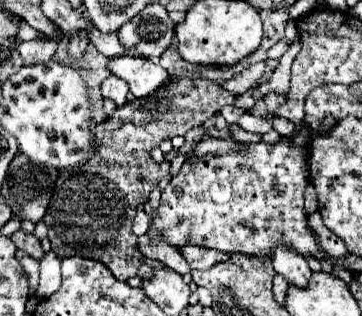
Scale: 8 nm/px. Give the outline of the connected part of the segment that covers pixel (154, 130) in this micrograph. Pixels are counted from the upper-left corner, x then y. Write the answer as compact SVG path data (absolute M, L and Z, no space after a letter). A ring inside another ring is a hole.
M170 78L158 94L152 94L150 98L136 98L132 102L126 102L122 108L118 108L112 118L96 126L94 134L94 152L92 158L80 166L66 168L60 172L52 200L48 204L44 222L48 226L48 240L52 244L52 252L62 260L66 256L84 256L92 260L104 262L110 272L118 280L128 280L138 274L138 268L142 266L144 254L138 250L138 236L130 230L130 222L134 220L134 214L142 202L148 202L148 194L158 186L162 178L150 178L150 170L156 172L156 164L150 158L150 150L156 148L162 140L184 136L190 128L200 126L210 116L220 112L224 106L236 102L236 94L228 92L220 84L206 80L206 78Z

